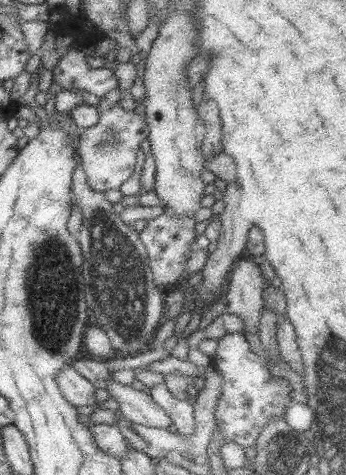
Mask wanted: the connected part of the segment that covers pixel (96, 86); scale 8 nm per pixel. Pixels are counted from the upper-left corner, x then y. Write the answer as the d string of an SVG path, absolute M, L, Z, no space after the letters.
M74 47L66 55L59 58L51 71L51 81L62 89L80 89L92 93L96 97L106 95L108 91L117 89L118 80L112 70L106 68L90 68L86 64L86 55L80 47Z

